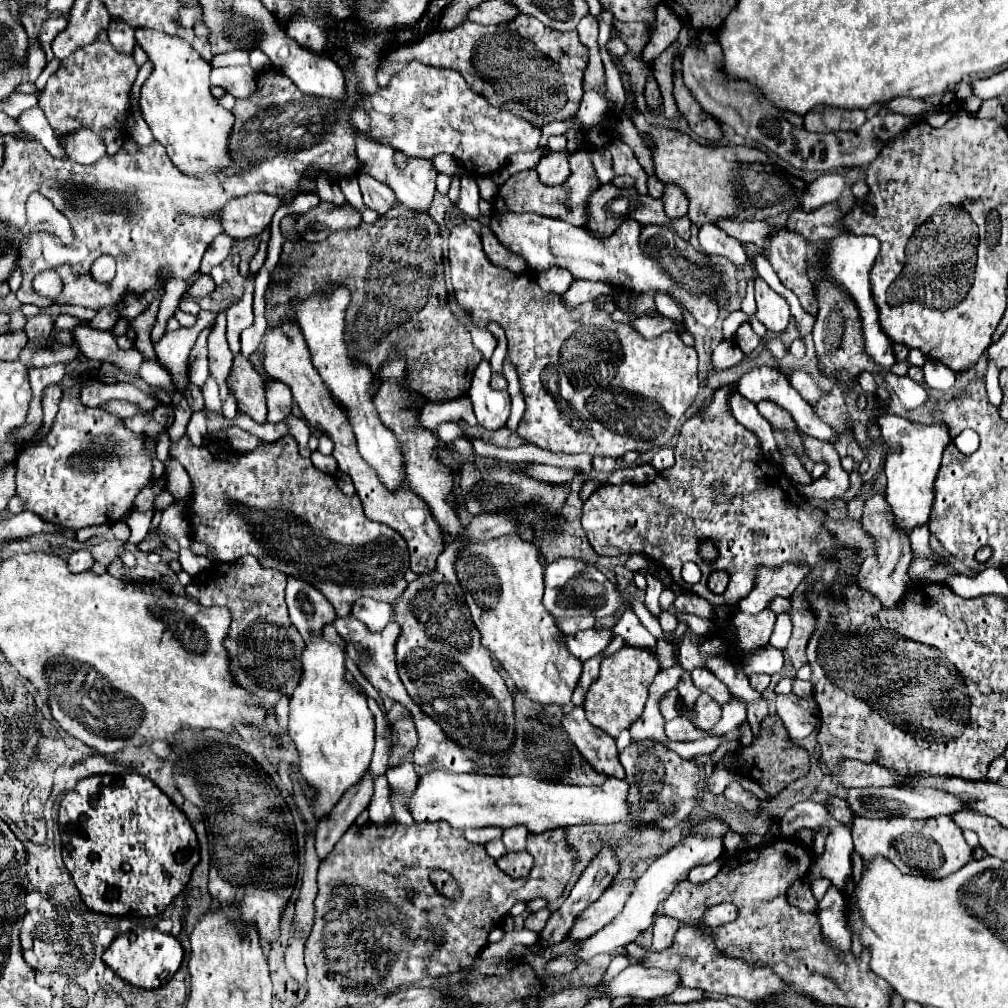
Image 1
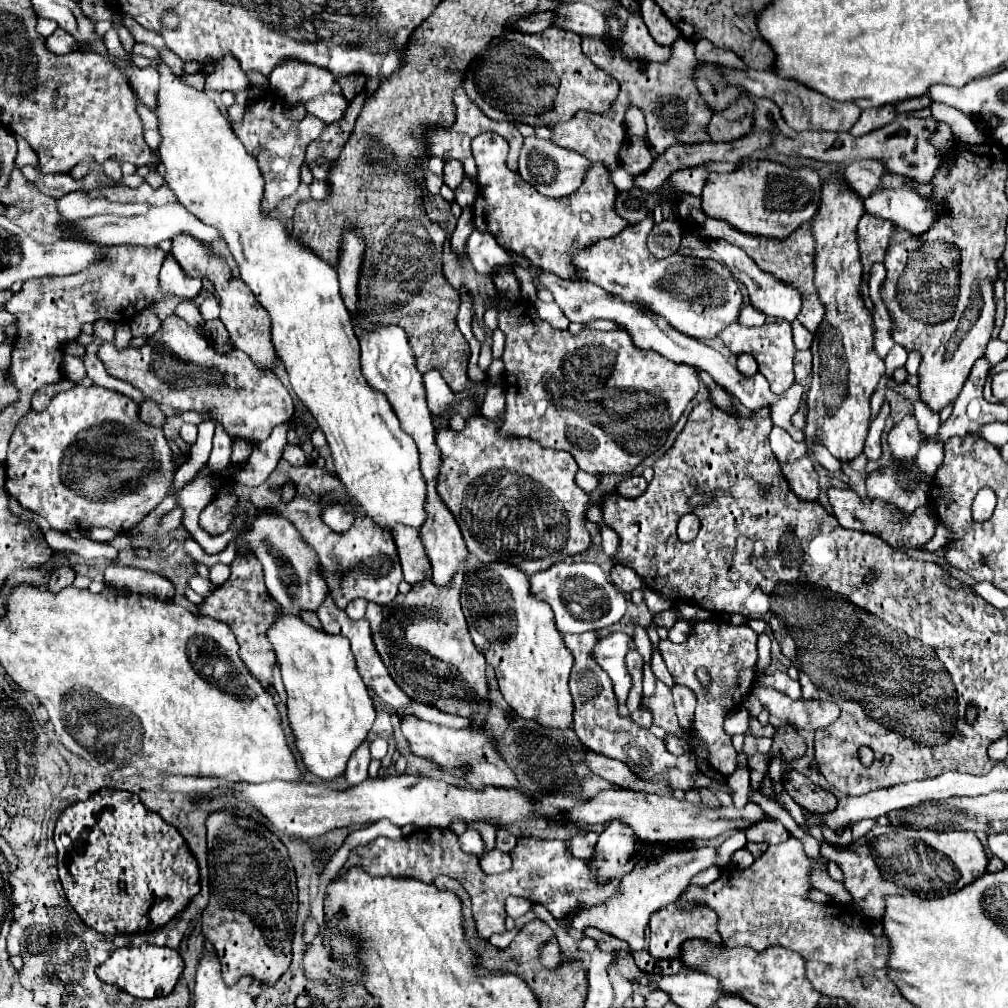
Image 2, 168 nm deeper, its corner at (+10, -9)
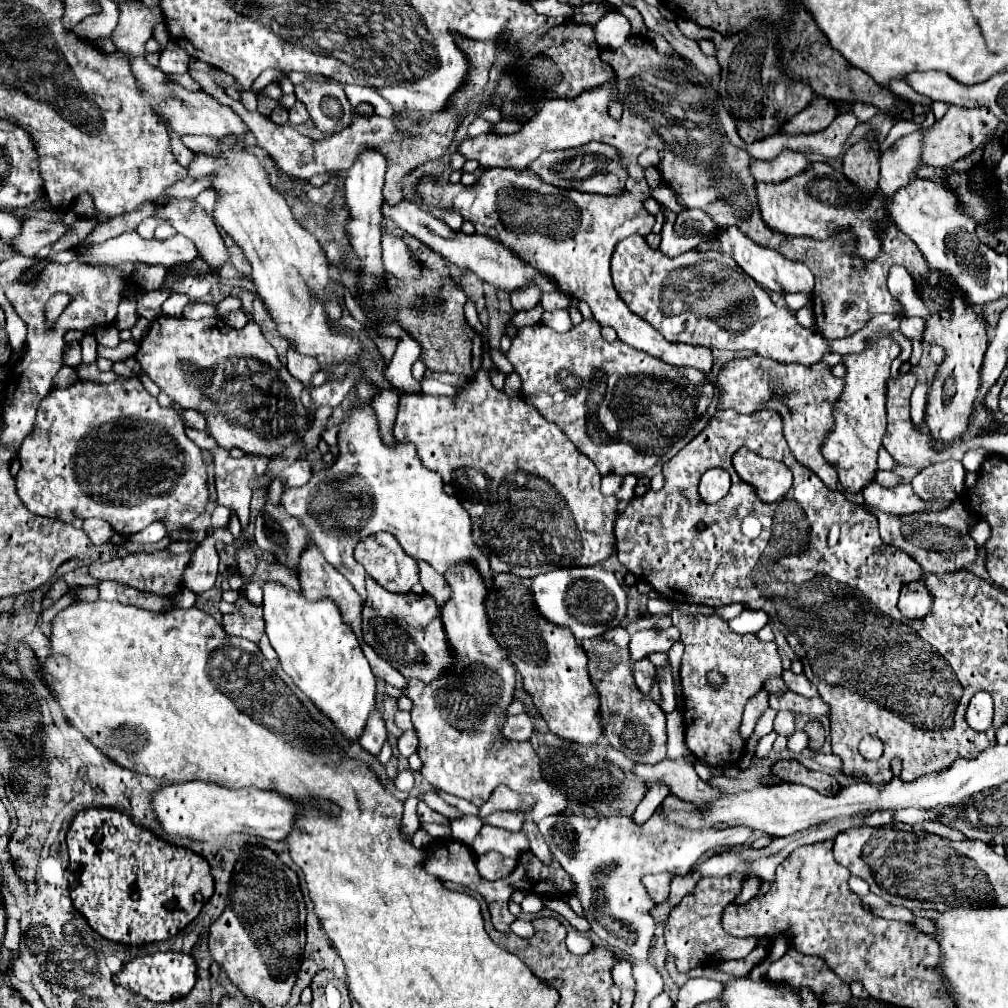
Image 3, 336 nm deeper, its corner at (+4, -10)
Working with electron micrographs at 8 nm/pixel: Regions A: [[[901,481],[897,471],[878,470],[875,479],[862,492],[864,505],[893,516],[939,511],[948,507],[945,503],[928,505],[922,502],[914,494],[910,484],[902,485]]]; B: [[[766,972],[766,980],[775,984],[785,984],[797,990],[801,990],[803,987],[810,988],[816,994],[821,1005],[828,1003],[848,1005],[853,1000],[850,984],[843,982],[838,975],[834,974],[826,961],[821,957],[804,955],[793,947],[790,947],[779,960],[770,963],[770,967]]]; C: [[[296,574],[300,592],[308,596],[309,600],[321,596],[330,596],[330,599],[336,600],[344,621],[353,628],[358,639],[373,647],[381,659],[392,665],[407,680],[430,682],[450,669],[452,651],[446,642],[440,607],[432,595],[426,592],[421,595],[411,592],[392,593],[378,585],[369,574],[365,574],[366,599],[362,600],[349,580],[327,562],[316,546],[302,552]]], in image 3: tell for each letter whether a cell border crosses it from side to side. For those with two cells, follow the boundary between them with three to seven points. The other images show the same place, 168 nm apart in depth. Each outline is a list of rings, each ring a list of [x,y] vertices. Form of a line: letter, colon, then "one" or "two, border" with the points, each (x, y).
A: two, border (874, 480), (885, 486), (900, 484)
B: one
C: two, border (364, 600), (360, 614), (361, 640)

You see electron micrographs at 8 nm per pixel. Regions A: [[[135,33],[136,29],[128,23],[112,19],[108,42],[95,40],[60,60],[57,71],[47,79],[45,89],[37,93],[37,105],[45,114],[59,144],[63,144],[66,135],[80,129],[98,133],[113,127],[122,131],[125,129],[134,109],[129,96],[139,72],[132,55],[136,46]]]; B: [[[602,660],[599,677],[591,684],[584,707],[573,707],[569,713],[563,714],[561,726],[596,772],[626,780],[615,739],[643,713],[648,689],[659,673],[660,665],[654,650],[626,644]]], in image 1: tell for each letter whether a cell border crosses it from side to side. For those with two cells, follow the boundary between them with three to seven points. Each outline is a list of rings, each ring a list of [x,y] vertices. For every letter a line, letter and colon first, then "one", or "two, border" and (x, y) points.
A: two, border (108, 42), (121, 52), (131, 54)
B: two, border (582, 707), (586, 718), (614, 739)

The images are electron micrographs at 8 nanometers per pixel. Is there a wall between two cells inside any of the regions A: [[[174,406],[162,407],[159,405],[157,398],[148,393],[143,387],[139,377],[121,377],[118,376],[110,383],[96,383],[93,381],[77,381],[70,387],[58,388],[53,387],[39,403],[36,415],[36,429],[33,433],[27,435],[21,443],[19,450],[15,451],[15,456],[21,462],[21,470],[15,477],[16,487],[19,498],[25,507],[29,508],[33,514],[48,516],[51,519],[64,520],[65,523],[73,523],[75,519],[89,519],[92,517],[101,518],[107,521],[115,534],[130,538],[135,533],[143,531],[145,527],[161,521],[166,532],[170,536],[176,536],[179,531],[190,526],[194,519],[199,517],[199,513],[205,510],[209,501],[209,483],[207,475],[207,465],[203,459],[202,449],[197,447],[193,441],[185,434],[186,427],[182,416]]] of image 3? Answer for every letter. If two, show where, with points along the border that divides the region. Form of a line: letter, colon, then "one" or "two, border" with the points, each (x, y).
A: one

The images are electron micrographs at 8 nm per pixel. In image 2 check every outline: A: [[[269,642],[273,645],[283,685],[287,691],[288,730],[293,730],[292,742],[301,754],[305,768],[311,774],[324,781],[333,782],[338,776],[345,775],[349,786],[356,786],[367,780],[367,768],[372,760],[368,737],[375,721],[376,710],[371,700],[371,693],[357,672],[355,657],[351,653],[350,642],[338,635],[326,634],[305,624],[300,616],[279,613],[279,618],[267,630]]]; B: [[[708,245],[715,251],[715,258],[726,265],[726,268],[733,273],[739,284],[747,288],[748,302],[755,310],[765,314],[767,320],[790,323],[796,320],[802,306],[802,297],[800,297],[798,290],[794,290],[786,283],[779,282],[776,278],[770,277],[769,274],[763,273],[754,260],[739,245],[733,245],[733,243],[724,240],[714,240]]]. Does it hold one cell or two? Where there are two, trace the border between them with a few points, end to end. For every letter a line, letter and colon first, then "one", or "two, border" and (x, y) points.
A: two, border (367, 741), (348, 758), (344, 773)
B: one

